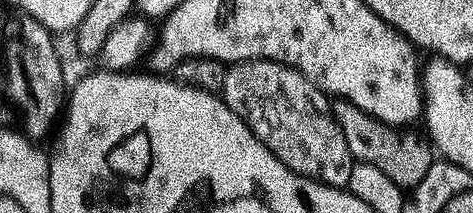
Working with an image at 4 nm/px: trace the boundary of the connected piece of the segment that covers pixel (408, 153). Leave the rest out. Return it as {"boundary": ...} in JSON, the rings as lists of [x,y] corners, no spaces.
{"boundary":[[[337,100],[333,104],[333,117],[337,119],[343,138],[347,138],[347,146],[354,161],[383,170],[383,174],[387,174],[387,178],[391,178],[395,186],[412,190],[421,185],[427,174],[431,174],[435,152],[424,135],[416,136],[413,130],[393,128],[390,124],[379,122],[374,116],[359,110],[359,106],[346,100]]]}

